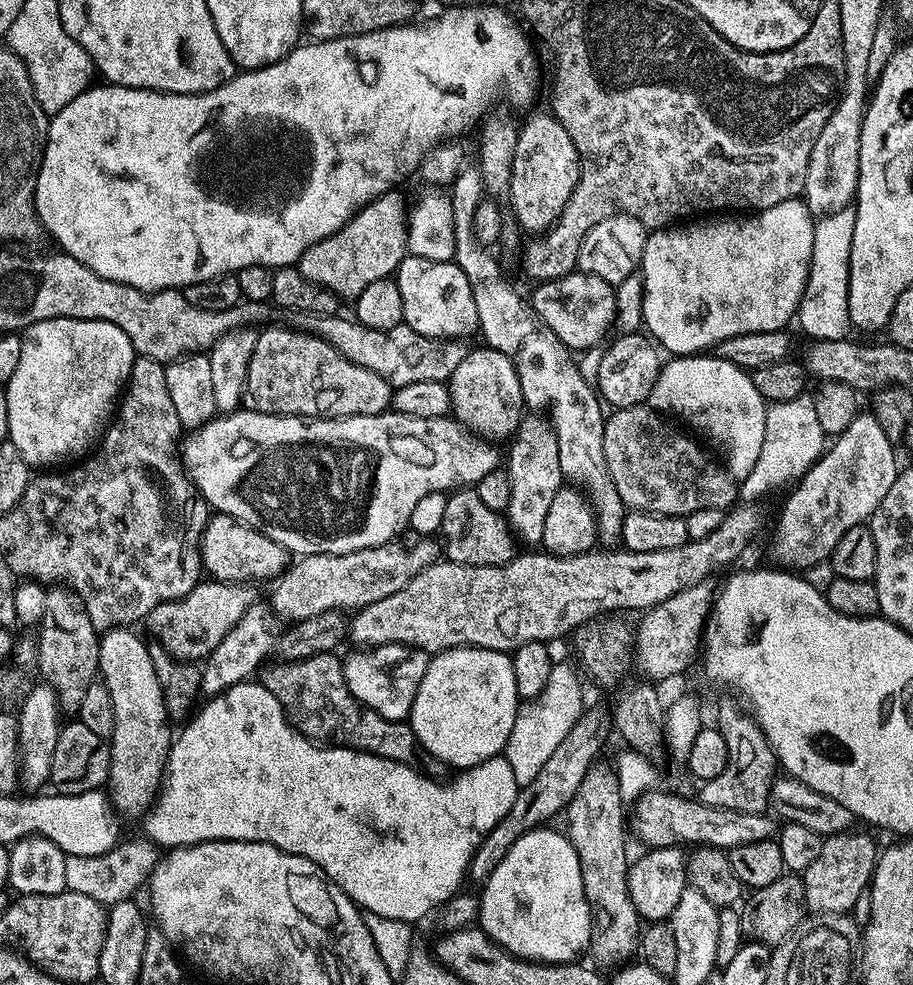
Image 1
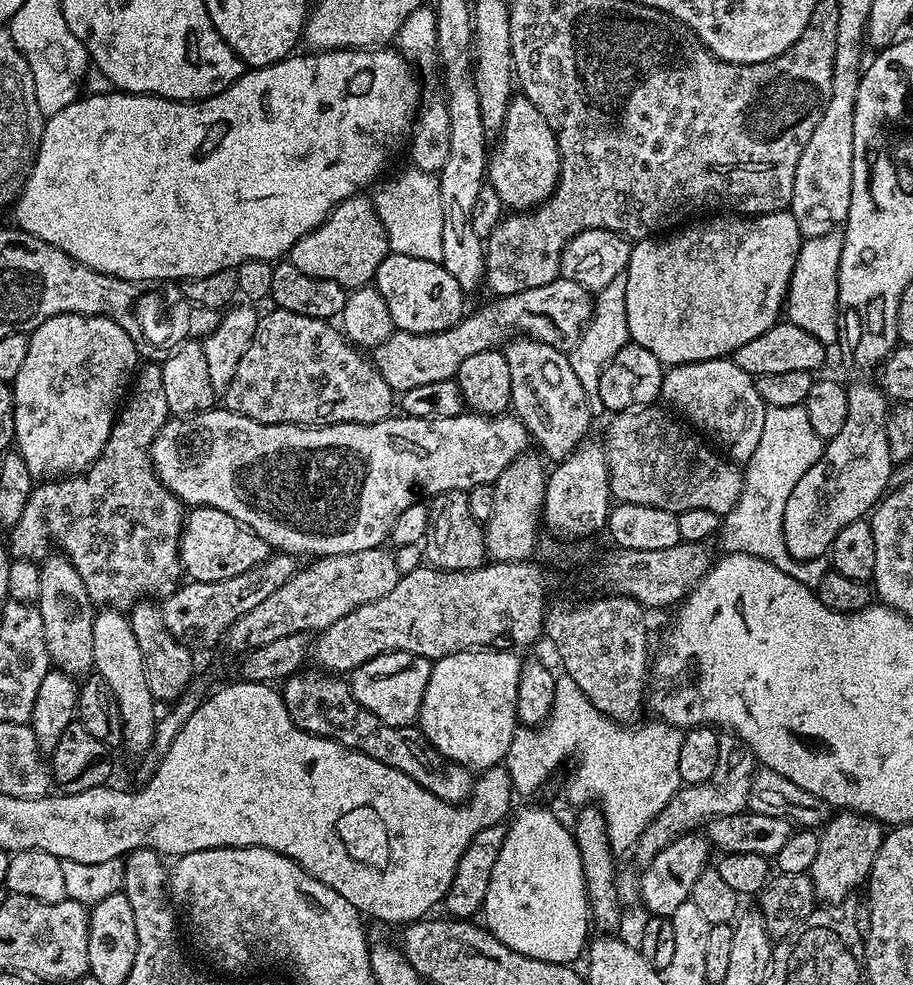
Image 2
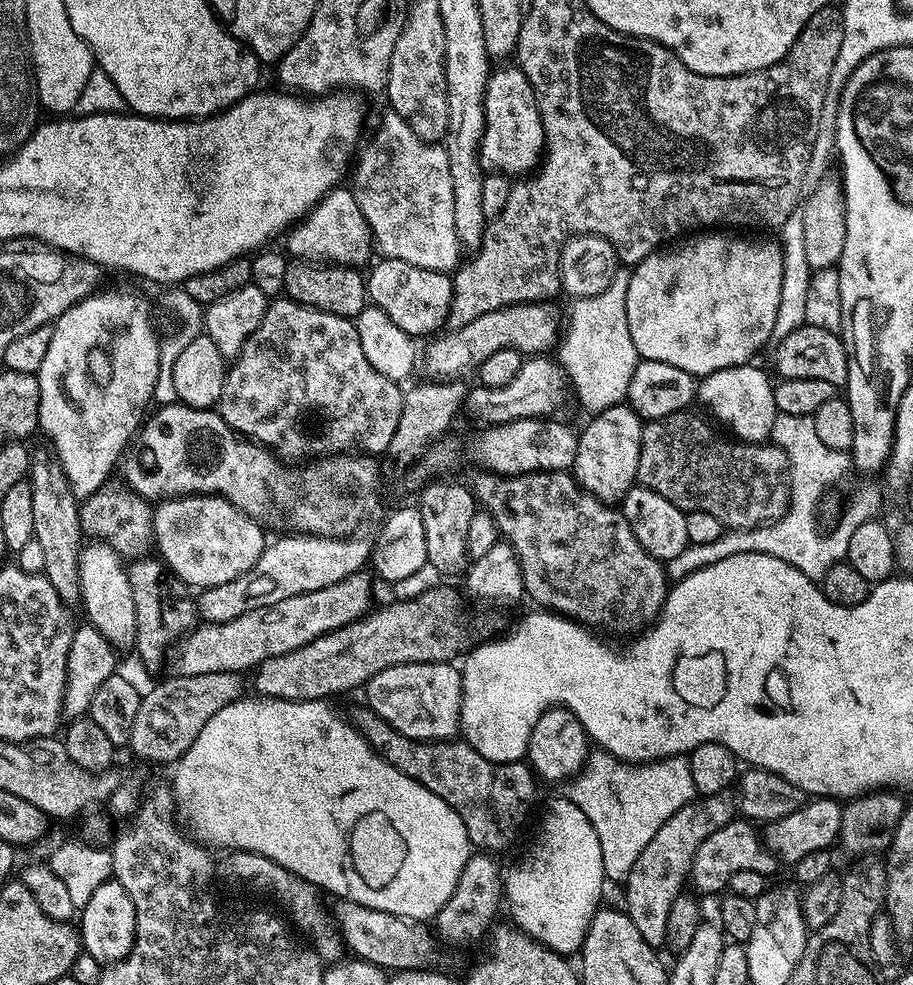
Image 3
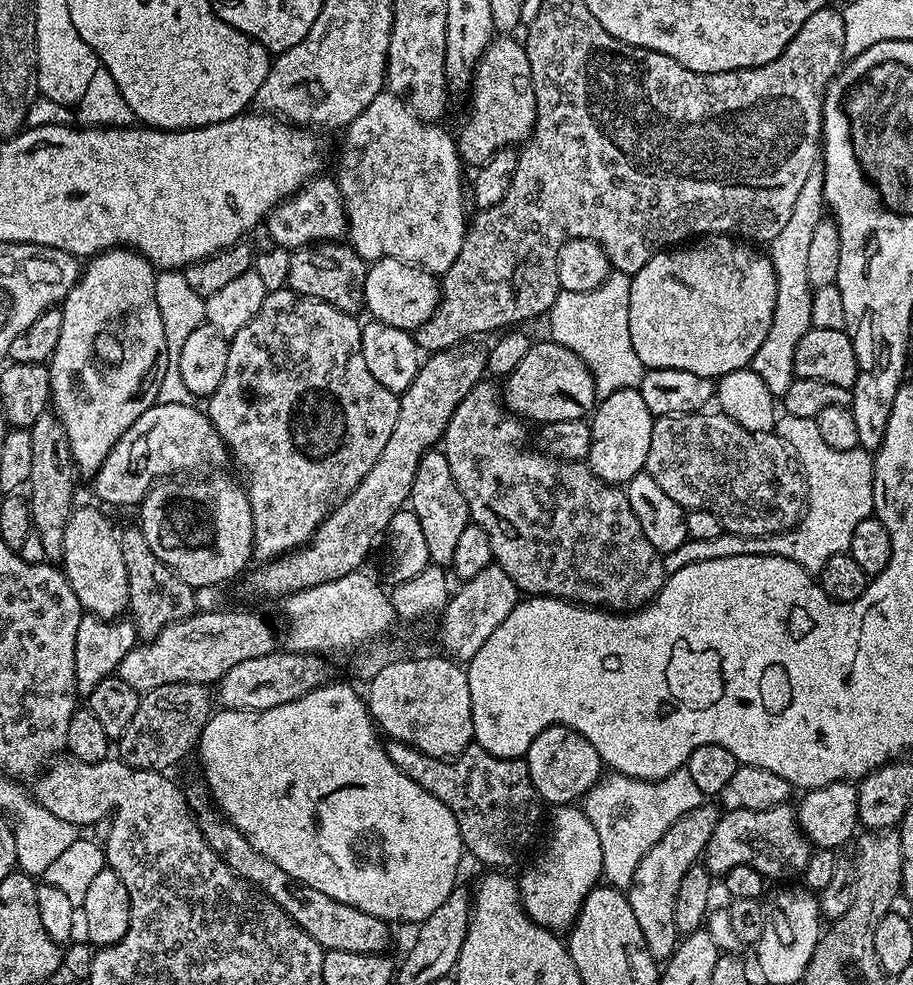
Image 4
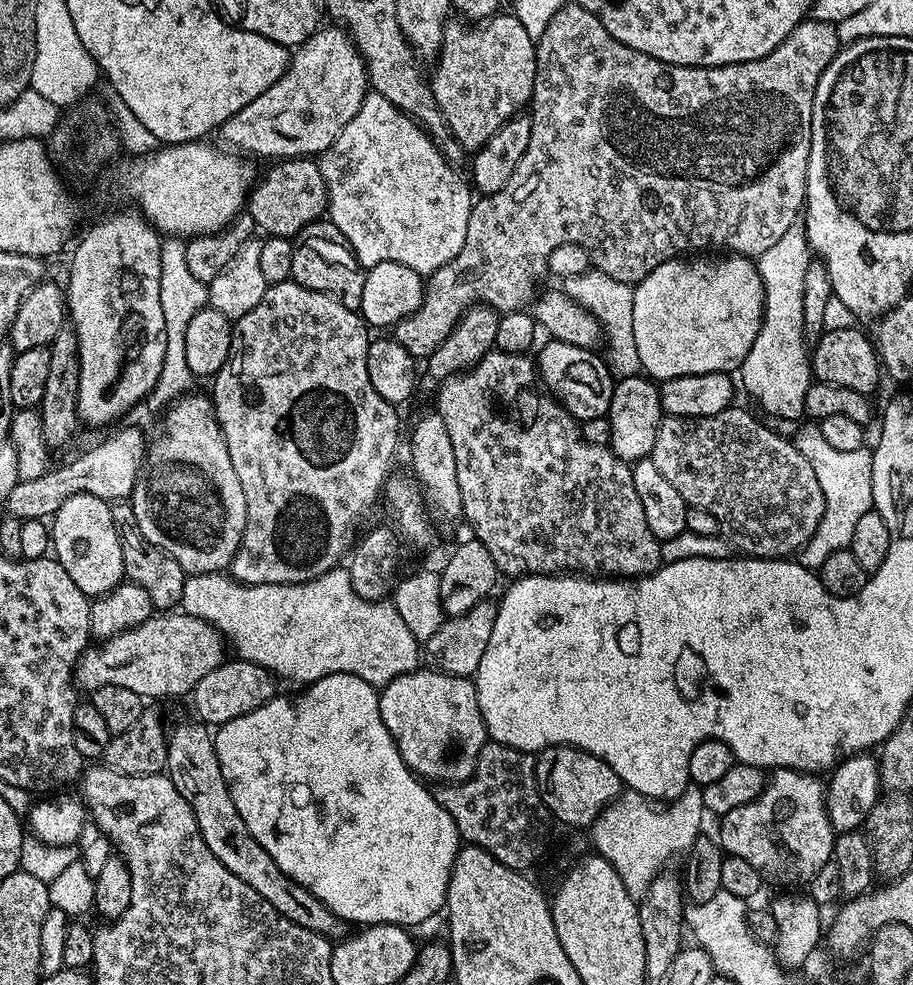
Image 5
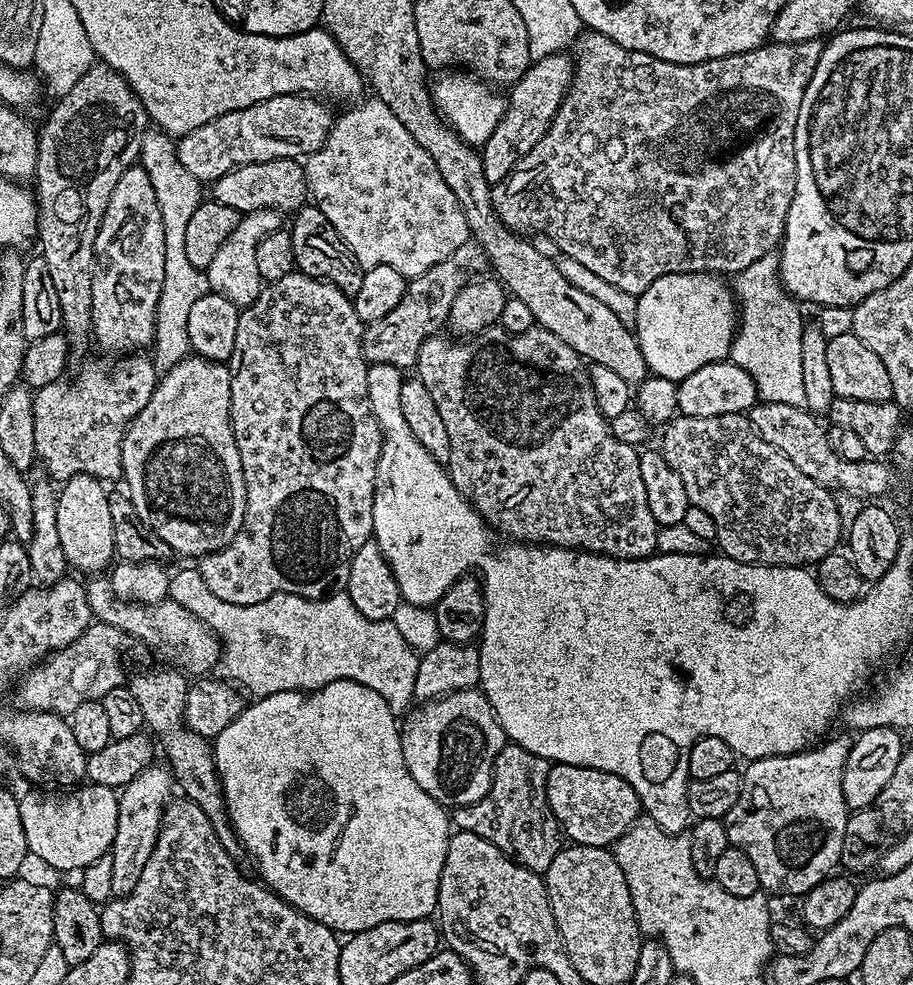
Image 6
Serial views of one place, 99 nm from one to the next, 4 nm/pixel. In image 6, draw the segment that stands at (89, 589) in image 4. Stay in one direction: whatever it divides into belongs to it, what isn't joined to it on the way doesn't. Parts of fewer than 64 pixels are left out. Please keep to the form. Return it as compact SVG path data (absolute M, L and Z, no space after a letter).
M78 474L63 481L56 497L58 510L58 538L62 542L62 554L66 554L69 565L80 572L100 574L113 563L116 556L114 546L114 522L110 518L109 489L92 476Z

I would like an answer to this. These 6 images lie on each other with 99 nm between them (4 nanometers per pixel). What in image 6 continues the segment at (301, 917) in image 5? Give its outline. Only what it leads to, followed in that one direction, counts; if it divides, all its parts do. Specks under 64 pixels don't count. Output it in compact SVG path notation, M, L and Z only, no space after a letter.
M152 668L149 672L140 672L136 677L129 679L126 686L134 694L138 706L142 709L142 718L149 733L160 735L164 743L164 752L168 755L166 761L175 783L185 797L193 800L210 818L214 826L214 834L218 843L234 858L239 857L242 845L235 828L232 827L227 811L224 807L224 793L220 786L220 777L216 774L216 757L214 748L207 739L199 736L194 730L185 727L184 707L186 706L187 692L190 680L185 673L179 670L171 672L168 668Z

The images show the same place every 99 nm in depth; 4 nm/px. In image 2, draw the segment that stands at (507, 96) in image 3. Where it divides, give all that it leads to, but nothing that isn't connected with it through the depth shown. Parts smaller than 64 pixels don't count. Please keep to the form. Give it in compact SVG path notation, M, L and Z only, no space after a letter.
M520 94L508 101L508 113L500 137L500 154L497 158L495 155L494 164L498 166L496 188L501 197L509 205L517 204L520 210L532 210L551 200L562 180L562 145L552 125L527 96Z

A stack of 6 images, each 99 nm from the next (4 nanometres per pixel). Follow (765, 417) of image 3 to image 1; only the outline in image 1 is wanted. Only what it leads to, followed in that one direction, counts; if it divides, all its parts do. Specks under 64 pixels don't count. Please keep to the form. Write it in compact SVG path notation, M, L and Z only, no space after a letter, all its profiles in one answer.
M693 354L669 359L669 364L667 361L661 367L660 373L649 388L646 404L647 407L661 414L673 412L674 415L681 416L693 428L691 431L697 437L705 436L724 455L723 463L726 465L728 475L737 482L743 482L750 474L750 470L754 470L754 462L758 462L758 454L762 454L766 401L758 394L751 375L745 369L732 364L726 358L720 357L719 360L716 356L708 355L712 354Z

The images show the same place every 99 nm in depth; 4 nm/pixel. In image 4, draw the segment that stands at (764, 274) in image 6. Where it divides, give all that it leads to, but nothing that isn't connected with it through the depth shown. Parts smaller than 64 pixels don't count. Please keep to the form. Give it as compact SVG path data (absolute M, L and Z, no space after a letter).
M821 158L810 166L809 177L805 179L801 193L792 198L794 209L789 221L786 222L785 229L768 244L770 248L768 255L775 268L778 294L775 295L775 312L770 334L767 335L766 341L759 348L750 366L775 396L782 396L796 378L793 370L794 352L797 350L797 344L801 341L802 335L806 334L812 325L810 318L812 287L808 280L807 256L809 256L809 245L811 245L814 229L825 217L827 190L825 162Z

